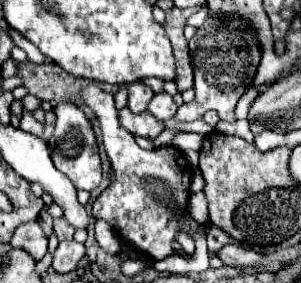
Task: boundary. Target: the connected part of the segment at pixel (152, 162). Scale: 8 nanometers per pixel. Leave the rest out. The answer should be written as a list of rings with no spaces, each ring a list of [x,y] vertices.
[[[88,84],[82,88],[84,104],[92,108],[92,112],[100,120],[102,128],[102,142],[108,152],[110,164],[116,172],[116,182],[108,186],[92,204],[94,218],[104,218],[112,224],[116,230],[116,236],[142,250],[150,260],[162,260],[172,250],[172,240],[176,234],[180,234],[184,228],[202,228],[190,212],[188,212],[188,200],[190,200],[190,182],[192,182],[192,168],[186,160],[186,156],[174,148],[154,148],[144,150],[136,144],[134,136],[128,134],[120,122],[118,122],[118,110],[114,106],[114,96],[102,92],[98,86]]]

